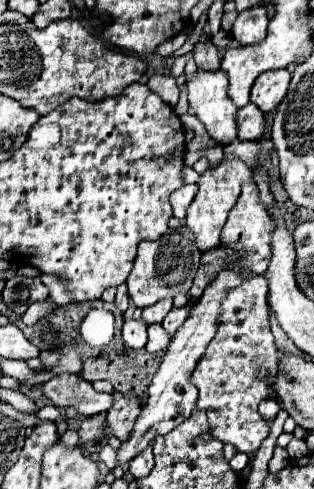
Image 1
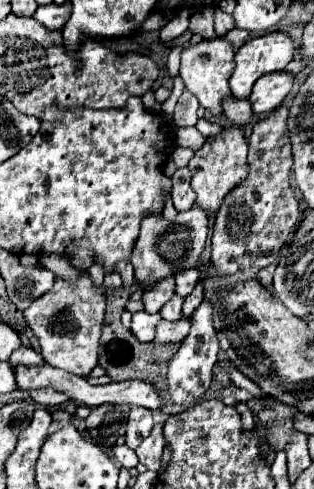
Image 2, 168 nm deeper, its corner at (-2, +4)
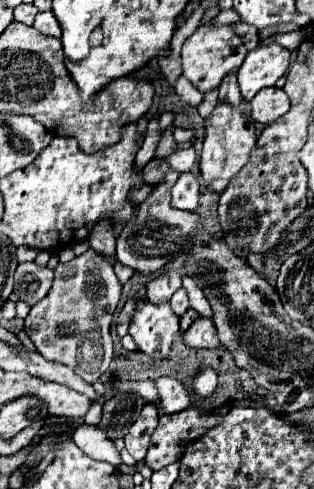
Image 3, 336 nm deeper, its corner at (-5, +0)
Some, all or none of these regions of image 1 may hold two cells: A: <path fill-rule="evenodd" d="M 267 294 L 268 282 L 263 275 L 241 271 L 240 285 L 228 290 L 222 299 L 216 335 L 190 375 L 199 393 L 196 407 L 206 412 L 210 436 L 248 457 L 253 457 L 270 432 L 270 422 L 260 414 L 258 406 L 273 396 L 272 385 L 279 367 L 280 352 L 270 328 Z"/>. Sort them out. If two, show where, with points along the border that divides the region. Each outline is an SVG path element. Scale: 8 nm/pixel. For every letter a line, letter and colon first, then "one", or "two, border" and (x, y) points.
A: one

